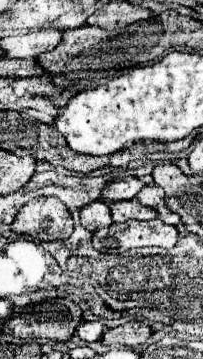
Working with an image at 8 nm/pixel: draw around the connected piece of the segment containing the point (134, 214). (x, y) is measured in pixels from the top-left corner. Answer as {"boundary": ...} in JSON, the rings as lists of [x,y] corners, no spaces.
{"boundary":[[[136,198],[134,200],[118,200],[118,202],[112,202],[110,204],[110,210],[112,210],[112,220],[116,224],[126,222],[130,218],[136,218],[136,220],[154,220],[154,218],[158,218],[158,212],[154,212],[148,206],[142,206]]]}

